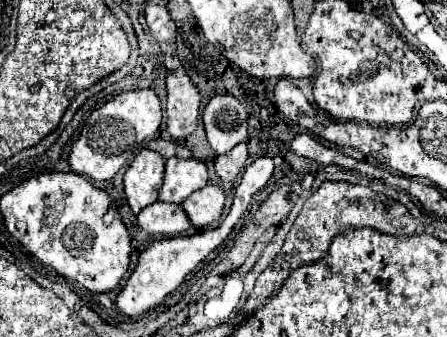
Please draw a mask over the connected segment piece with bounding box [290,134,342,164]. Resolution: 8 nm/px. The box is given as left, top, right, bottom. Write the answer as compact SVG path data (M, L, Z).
M298 134L292 140L290 148L298 156L304 156L304 158L310 158L310 160L316 160L316 162L322 162L322 164L336 164L336 160L342 160L342 156L338 154L336 148L326 148L308 134Z

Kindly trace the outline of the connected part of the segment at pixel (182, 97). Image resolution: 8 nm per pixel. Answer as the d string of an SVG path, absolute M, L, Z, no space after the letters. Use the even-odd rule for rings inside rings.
M176 55L166 57L166 130L174 140L182 140L198 126L200 94Z

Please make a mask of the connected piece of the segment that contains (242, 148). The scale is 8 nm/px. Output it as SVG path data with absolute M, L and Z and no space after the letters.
M238 144L238 146L232 148L230 152L216 156L216 160L214 160L214 170L216 170L216 174L220 176L222 182L232 182L232 180L240 174L240 170L242 170L246 158L248 158L246 144Z

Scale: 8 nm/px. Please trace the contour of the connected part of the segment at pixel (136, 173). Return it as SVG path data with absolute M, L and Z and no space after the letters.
M142 150L124 174L124 194L134 214L158 200L164 174L164 158L152 150Z

